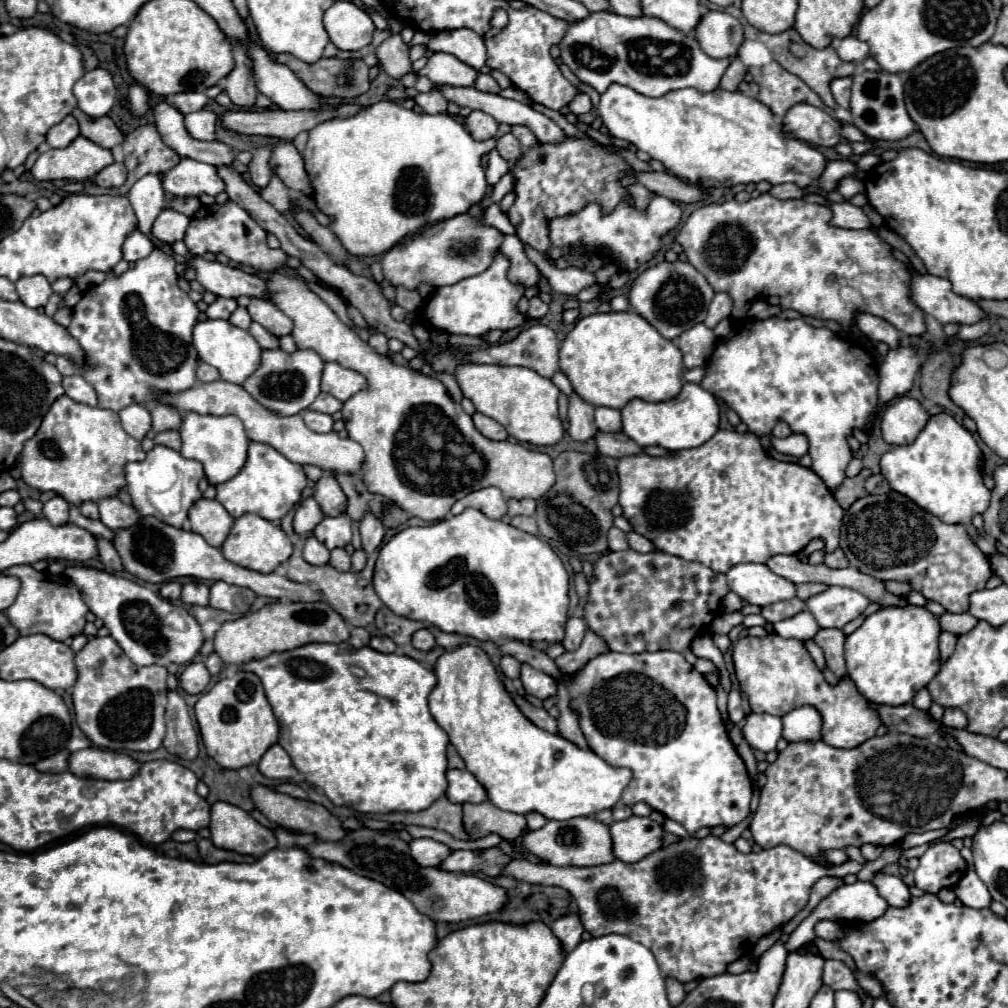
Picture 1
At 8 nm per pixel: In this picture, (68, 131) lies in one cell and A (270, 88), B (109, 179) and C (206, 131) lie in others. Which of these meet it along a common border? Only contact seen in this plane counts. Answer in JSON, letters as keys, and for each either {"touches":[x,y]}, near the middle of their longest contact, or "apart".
{"A":"apart","B":"apart","C":"apart"}

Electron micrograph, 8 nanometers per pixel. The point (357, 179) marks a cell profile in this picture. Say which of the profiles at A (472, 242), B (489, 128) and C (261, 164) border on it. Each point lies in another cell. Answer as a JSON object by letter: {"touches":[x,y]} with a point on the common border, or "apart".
{"A":{"touches":[429,224]},"B":{"touches":[473,137]},"C":"apart"}

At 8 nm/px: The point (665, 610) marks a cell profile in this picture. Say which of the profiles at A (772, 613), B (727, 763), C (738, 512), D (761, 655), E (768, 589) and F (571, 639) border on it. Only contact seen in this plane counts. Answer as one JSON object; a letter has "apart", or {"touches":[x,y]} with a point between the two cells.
{"A":"apart","B":{"touches":[645,651]},"C":{"touches":[691,561]},"D":"apart","E":{"touches":[727,582]},"F":{"touches":[585,621]}}

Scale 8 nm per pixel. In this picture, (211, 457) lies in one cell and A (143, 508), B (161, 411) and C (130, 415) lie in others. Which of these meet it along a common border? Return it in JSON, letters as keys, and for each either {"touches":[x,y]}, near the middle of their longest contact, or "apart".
{"A":{"touches":[194,459]},"B":{"touches":[180,421]},"C":"apart"}

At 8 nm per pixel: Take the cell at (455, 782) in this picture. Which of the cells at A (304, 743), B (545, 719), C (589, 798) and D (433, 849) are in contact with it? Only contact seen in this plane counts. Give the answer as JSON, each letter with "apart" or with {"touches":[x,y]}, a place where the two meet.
{"A":{"touches":[447,781]},"B":"apart","C":{"touches":[478,781]},"D":"apart"}

